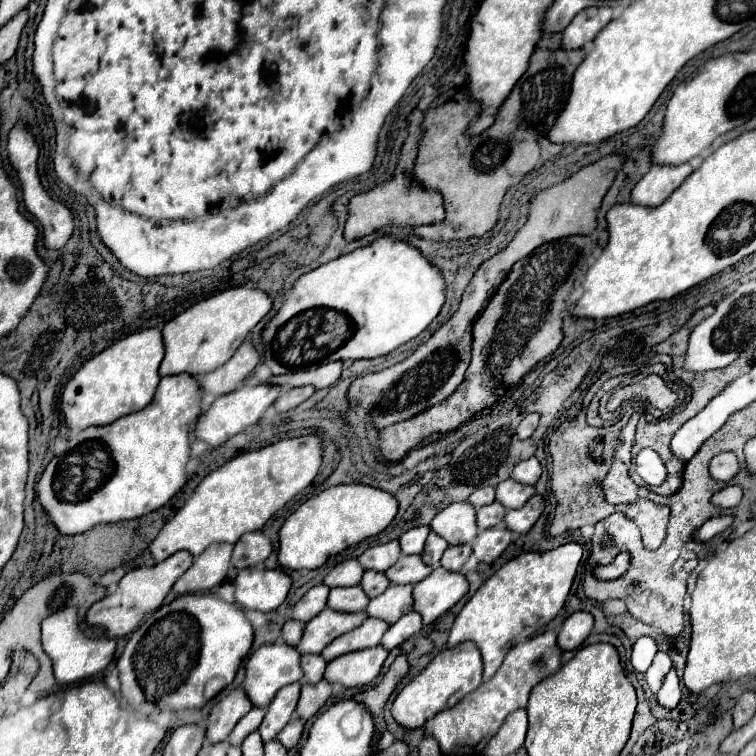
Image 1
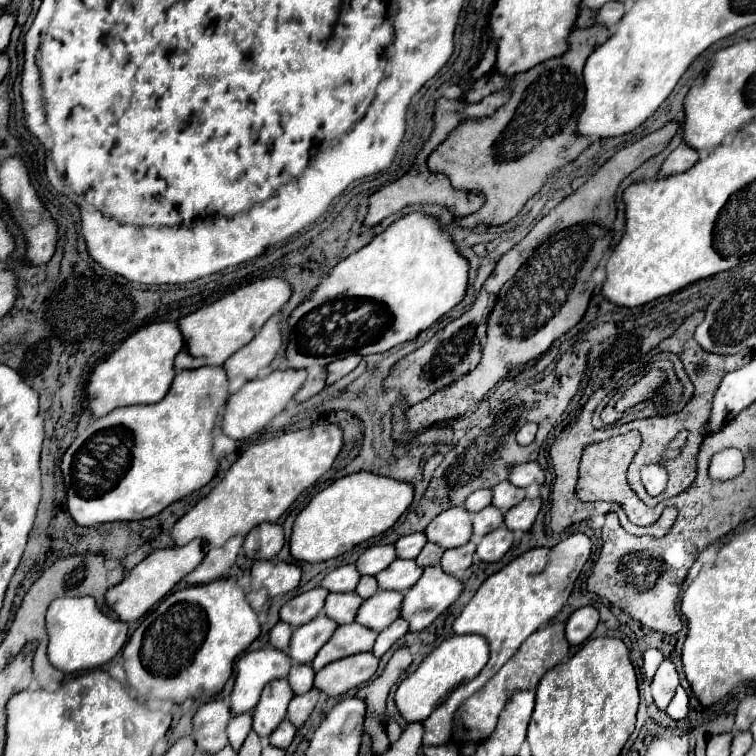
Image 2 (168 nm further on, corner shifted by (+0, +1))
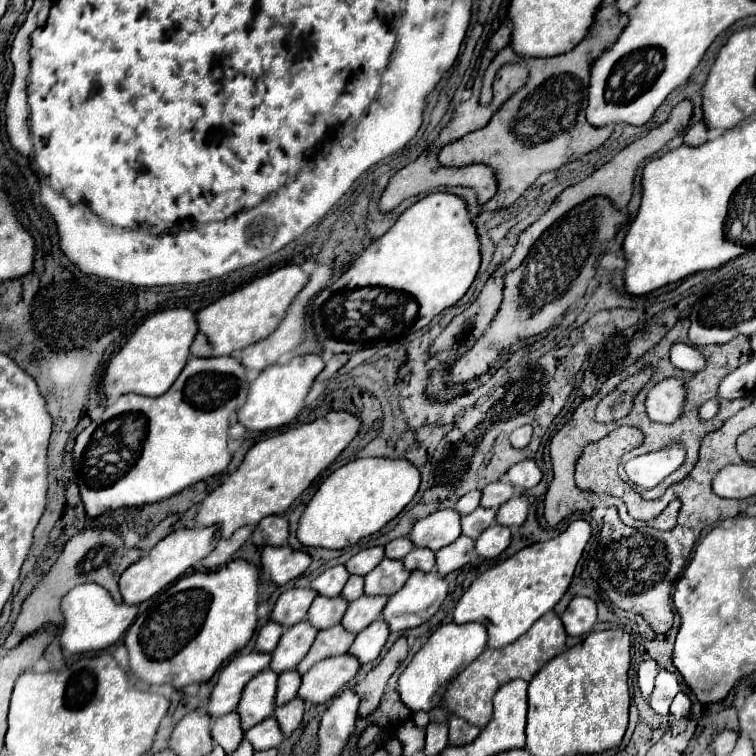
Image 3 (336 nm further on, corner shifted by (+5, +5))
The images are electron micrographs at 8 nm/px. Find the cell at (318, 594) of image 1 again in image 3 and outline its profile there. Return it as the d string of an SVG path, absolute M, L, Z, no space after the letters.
M288 589L284 591L272 611L272 621L280 623L284 629L306 619L306 613L318 593L312 589Z

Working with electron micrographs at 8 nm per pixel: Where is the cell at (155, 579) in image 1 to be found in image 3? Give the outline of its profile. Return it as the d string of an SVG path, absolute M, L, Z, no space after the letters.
M204 527L204 529L178 529L164 537L146 557L138 559L134 565L130 565L122 577L120 577L120 593L122 599L130 605L140 605L142 601L150 599L158 591L162 591L166 585L176 581L188 567L196 565L200 559L204 559L212 547L214 547L214 537L218 535L218 527Z

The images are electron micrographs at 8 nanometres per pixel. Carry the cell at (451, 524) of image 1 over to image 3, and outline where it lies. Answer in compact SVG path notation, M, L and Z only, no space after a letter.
M454 509L436 511L414 523L410 539L414 545L438 551L460 537L460 513Z

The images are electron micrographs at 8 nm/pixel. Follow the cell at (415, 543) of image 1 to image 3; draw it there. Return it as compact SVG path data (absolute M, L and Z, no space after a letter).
M400 537L386 545L386 557L388 559L404 559L412 549L414 549L414 543L410 541L410 537Z

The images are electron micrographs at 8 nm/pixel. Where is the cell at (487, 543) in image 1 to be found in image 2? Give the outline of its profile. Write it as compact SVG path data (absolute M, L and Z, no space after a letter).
M501 525L481 539L481 543L477 545L477 557L485 563L499 561L509 551L511 545L513 545L513 531Z

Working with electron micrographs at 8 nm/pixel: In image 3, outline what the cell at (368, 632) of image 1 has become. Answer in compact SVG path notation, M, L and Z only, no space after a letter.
M334 625L330 629L320 631L314 645L308 651L308 655L298 663L296 669L300 671L300 675L304 675L318 661L322 661L326 657L348 653L348 647L352 647L354 637L356 635L352 631L348 631L348 629L344 629L342 625Z

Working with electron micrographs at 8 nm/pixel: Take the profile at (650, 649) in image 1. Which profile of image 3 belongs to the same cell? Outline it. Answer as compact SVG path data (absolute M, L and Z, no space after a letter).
M644 659L640 663L640 669L638 669L638 685L640 685L640 691L644 695L644 699L650 697L650 693L654 691L654 679L658 675L658 665L654 659Z

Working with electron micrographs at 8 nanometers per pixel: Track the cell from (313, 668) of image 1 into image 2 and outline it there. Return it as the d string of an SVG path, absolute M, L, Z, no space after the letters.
M293 665L287 675L293 695L303 695L309 689L313 689L313 677L315 677L315 671L311 665Z

